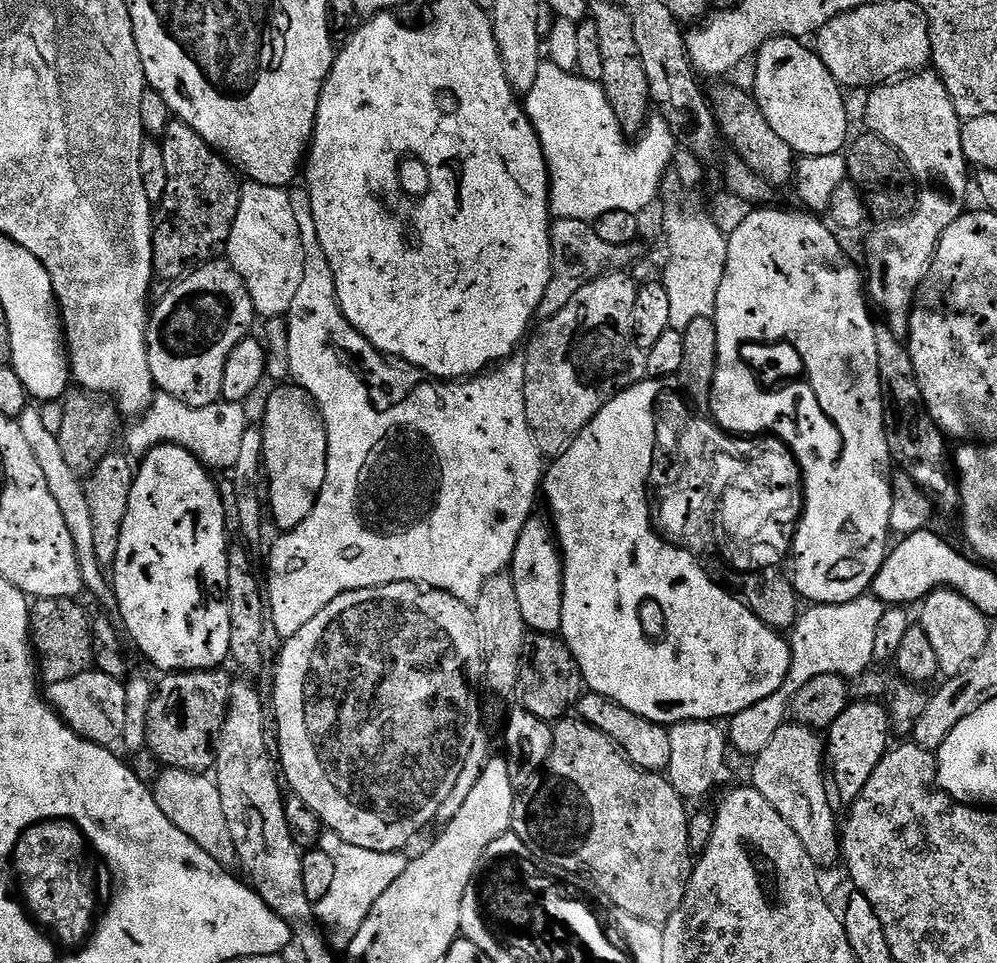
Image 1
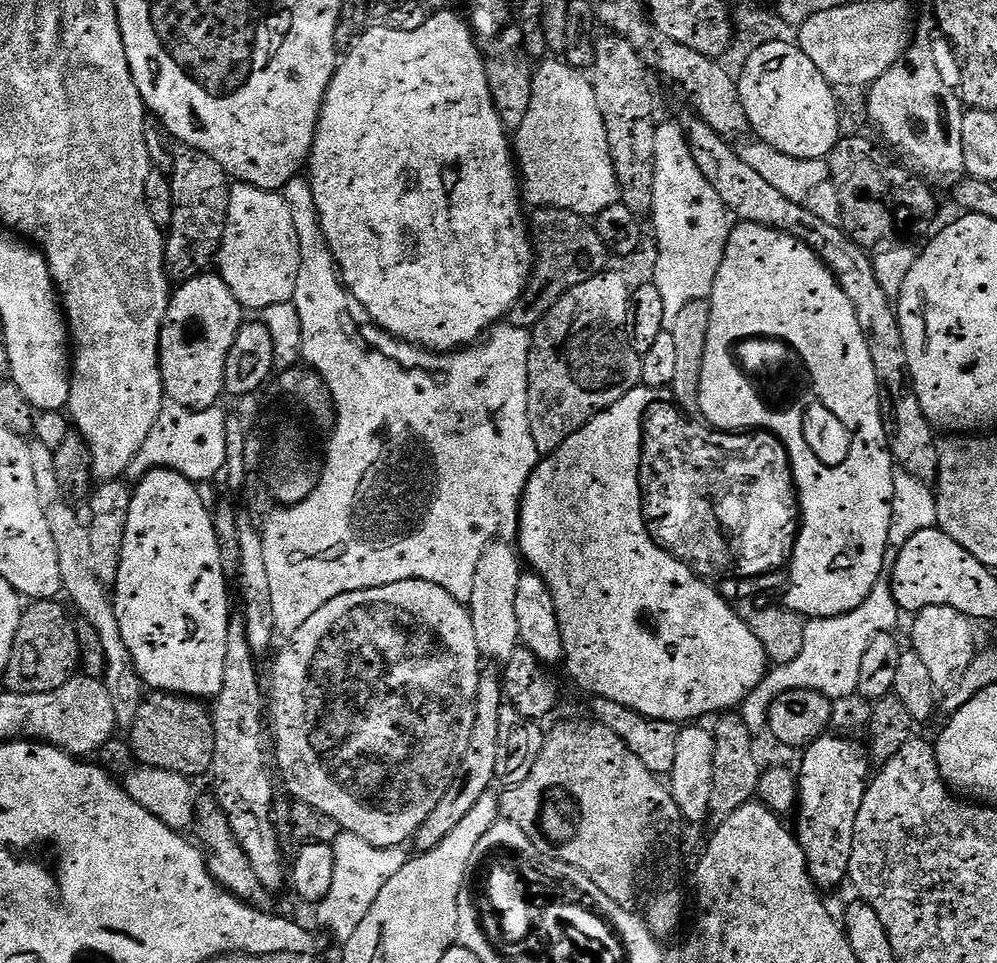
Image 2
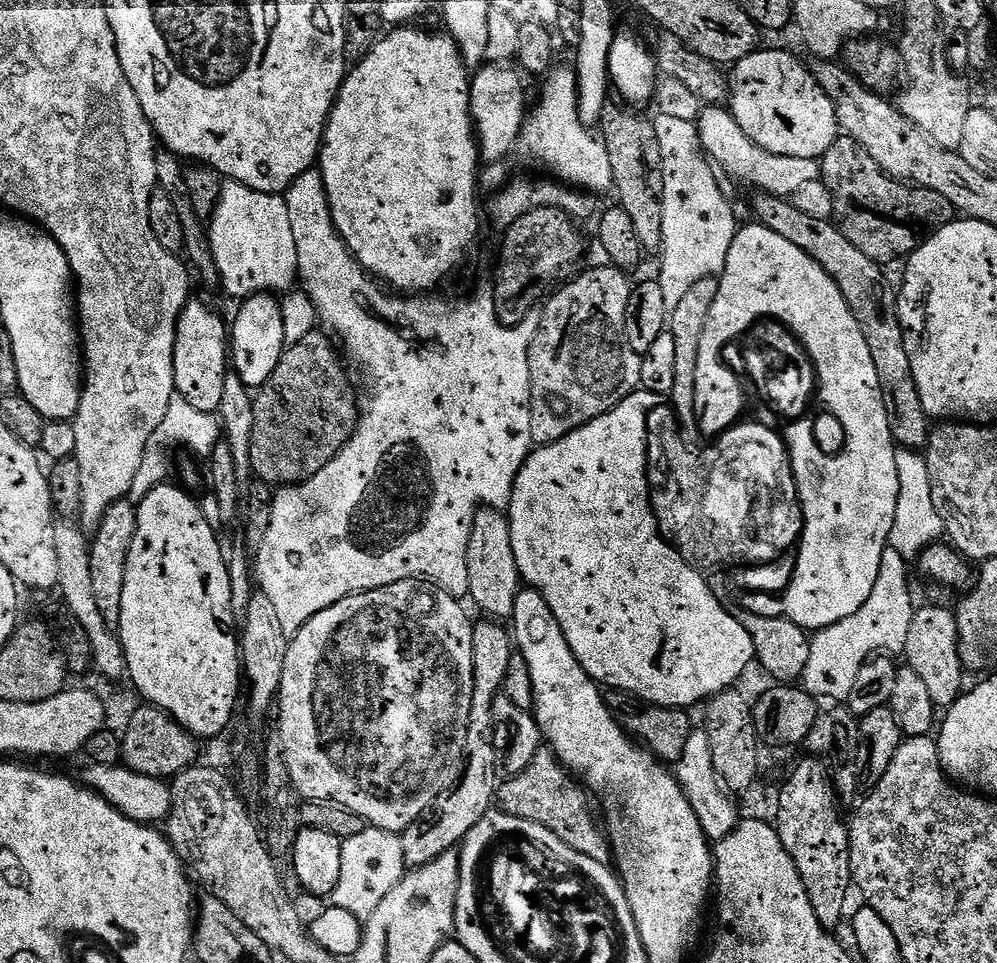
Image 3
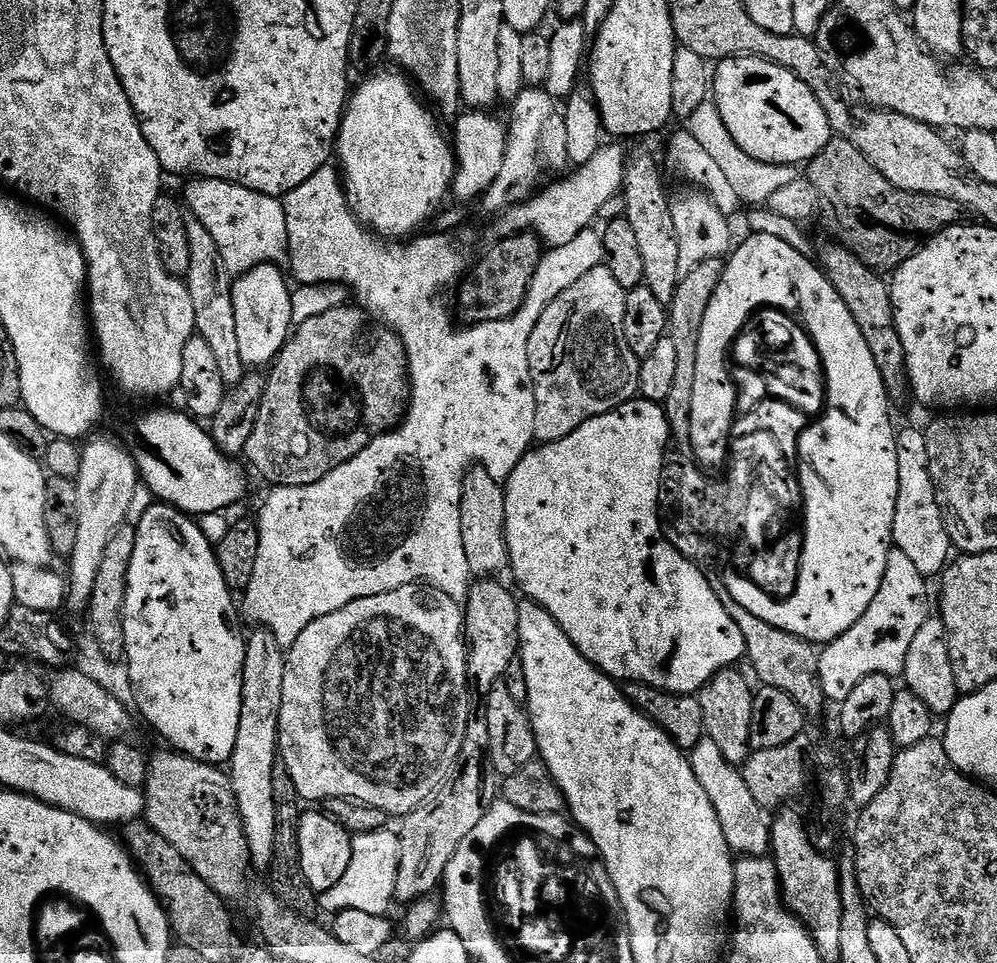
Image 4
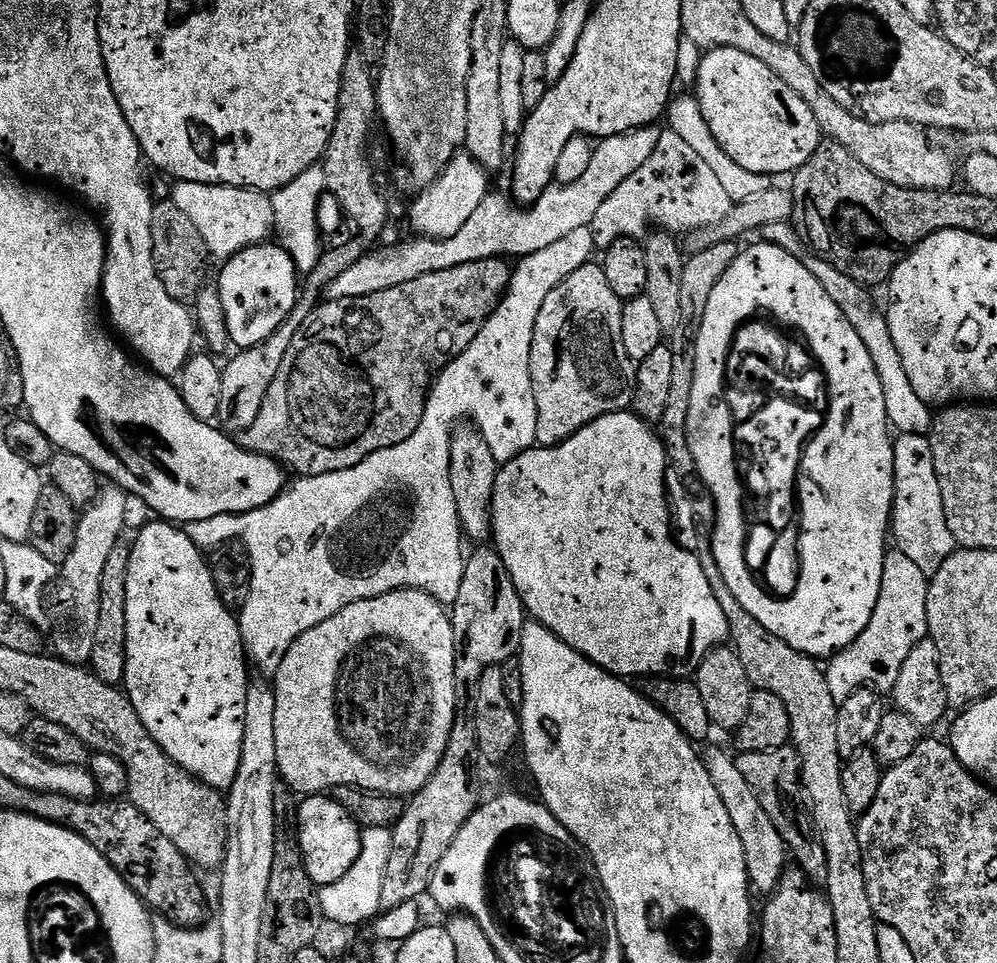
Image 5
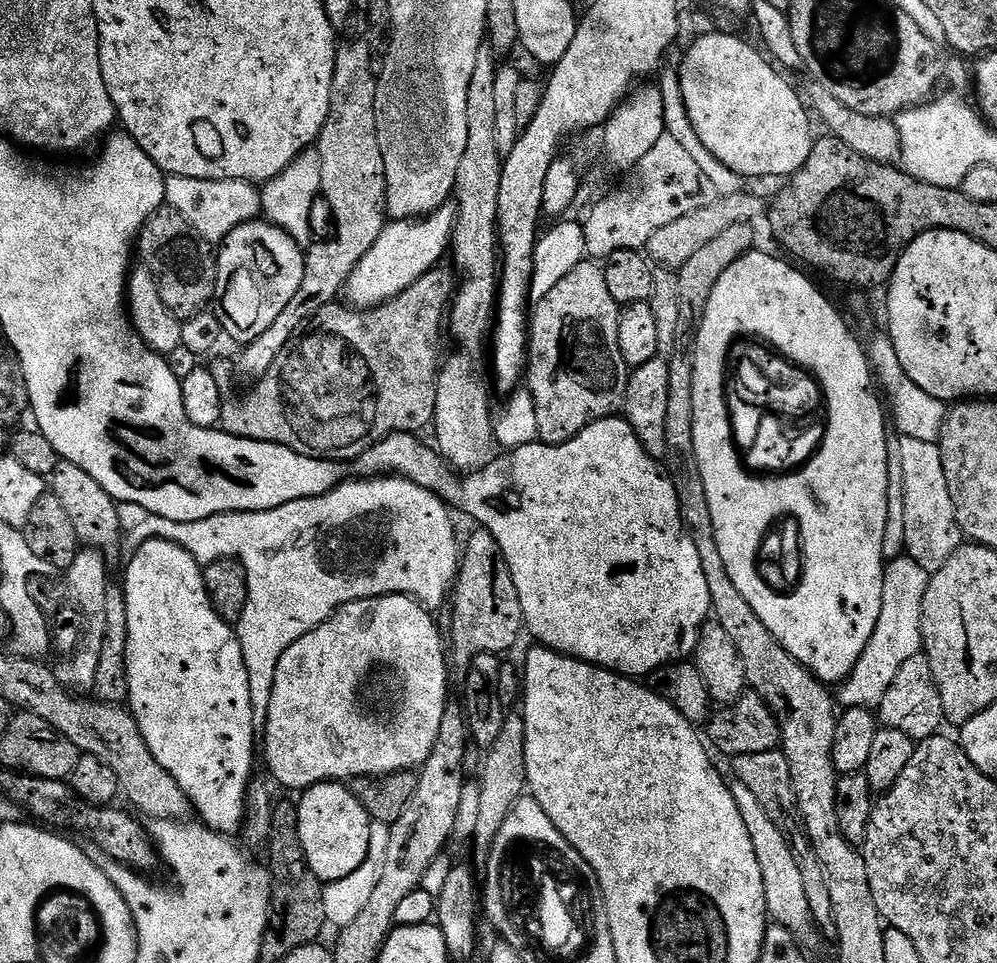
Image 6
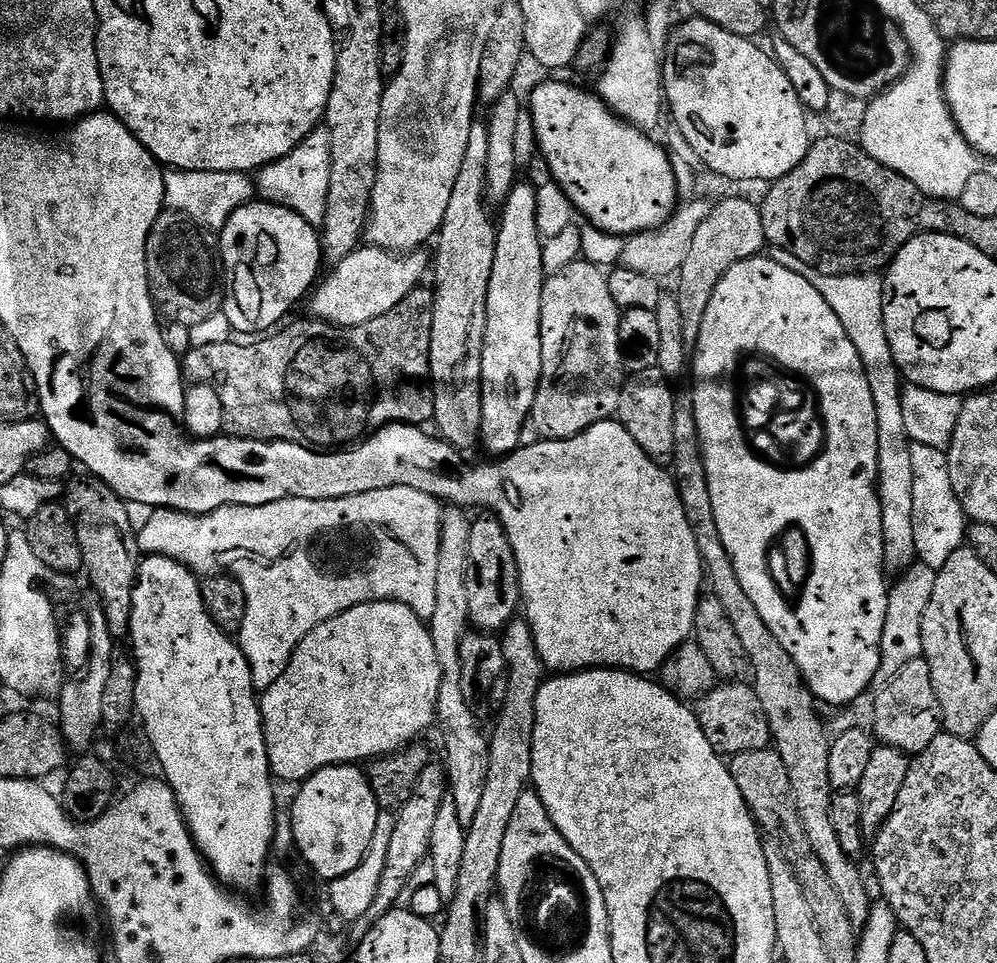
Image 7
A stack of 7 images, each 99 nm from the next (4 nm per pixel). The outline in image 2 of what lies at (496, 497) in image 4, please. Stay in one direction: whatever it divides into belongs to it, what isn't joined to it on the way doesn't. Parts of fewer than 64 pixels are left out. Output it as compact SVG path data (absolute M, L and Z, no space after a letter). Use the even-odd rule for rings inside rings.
M493 542L478 560L478 570L474 572L474 594L470 594L466 607L472 615L474 638L480 647L480 655L487 659L489 656L492 659L489 661L507 662L514 650L521 647L518 610L514 610L521 575L522 557L511 543Z

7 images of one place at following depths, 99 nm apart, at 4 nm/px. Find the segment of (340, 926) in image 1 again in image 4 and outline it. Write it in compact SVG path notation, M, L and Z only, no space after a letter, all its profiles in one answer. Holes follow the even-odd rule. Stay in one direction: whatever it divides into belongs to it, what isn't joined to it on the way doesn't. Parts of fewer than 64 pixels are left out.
M393 829L353 835L350 866L336 885L322 893L318 900L319 907L321 904L329 914L342 910L362 910L366 914L385 915L389 911L387 908L396 900L399 857L400 838Z

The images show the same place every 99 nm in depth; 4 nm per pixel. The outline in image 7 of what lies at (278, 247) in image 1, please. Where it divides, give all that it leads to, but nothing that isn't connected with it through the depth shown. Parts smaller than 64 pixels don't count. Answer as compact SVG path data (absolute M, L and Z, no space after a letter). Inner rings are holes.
M165 171L164 202L173 212L181 212L205 230L219 230L244 204L253 203L254 180L242 172Z

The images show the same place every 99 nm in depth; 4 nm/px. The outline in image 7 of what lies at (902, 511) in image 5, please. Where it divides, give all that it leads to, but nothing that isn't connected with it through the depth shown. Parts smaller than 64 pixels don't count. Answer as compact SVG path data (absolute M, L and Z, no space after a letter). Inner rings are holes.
M912 442L910 463L913 465L913 525L914 542L919 563L939 571L950 555L965 547L969 519L950 481L947 453L932 446Z

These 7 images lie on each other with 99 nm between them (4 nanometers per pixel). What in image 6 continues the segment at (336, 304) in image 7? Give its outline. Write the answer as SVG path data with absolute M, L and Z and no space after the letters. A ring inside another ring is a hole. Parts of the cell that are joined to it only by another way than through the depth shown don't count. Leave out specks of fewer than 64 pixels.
M452 202L443 204L431 216L419 220L392 220L385 223L384 232L370 248L370 254L366 254L366 258L362 258L362 262L358 262L350 274L346 289L347 303L358 308L376 308L402 290L414 286L422 274L437 267L443 261L440 259L449 255L455 228L456 205Z

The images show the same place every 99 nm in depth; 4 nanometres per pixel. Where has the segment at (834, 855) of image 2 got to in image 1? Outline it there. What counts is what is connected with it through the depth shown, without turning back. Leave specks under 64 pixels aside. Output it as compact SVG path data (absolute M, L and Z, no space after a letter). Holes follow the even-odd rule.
M874 700L849 703L848 708L838 714L838 722L834 722L826 730L826 764L830 769L830 780L834 785L835 795L839 799L841 796L845 805L852 805L858 794L862 794L866 782L870 782L870 774L874 774L878 762L882 762L882 758L889 752L888 736L892 735L887 707Z

